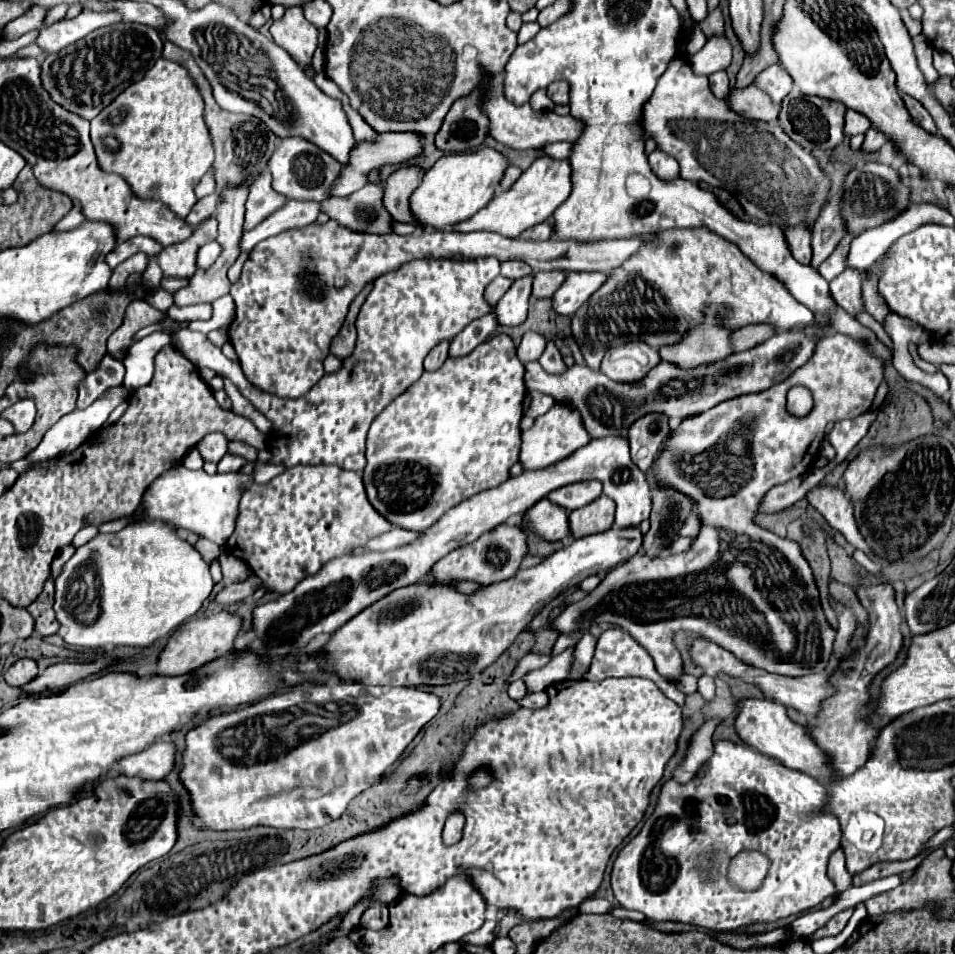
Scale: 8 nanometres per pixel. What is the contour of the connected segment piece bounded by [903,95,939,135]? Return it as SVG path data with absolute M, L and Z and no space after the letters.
M903 95L903 101L905 101L905 107L907 107L913 123L917 123L919 127L923 127L923 129L925 129L927 133L931 133L931 135L939 135L933 119L931 119L931 115L925 111L925 107L923 107L917 99L913 99L913 97L909 97L909 95Z

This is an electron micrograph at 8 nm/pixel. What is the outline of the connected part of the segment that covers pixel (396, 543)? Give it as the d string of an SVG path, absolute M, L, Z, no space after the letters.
M393 527L391 531L369 539L367 545L365 545L365 549L371 549L371 551L389 551L389 549L397 549L397 547L403 547L403 545L411 543L411 541L417 539L419 535L421 535L421 533L413 533L413 531L405 531L405 529Z

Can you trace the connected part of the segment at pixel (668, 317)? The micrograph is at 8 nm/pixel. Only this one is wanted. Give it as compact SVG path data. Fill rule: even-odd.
M697 227L697 229L667 229L647 237L641 243L639 251L631 255L625 263L621 263L617 269L609 271L607 281L581 305L581 309L575 311L575 315L571 317L571 335L577 341L585 363L593 369L599 369L603 355L611 347L625 345L629 341L645 341L649 343L649 347L659 349L663 345L675 343L685 335L685 331L703 321L725 323L731 329L741 329L751 323L769 323L779 333L789 331L793 327L805 329L807 333L817 331L809 327L813 325L813 313L805 305L797 303L797 299L793 299L793 295L785 291L785 285L781 281L777 281L771 273L761 271L731 241L723 239L721 235L713 233L707 227ZM705 303L723 305L725 313L705 317L701 313L701 307Z

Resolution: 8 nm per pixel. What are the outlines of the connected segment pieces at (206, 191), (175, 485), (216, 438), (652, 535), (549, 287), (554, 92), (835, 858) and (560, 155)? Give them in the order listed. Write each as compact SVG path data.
M209 171L201 179L201 183L197 185L197 199L203 199L205 195L211 195L211 193L215 193L215 187L213 187L213 171Z
M177 465L165 471L165 475L155 479L155 483L147 487L141 505L149 519L159 519L171 525L181 539L185 537L180 536L179 530L187 529L189 533L197 533L199 537L205 537L217 545L225 545L225 539L229 539L229 535L233 533L241 491L249 483L251 477L243 473L207 475L203 469L191 471L183 465Z
M211 433L211 435L205 435L197 443L197 449L199 449L203 461L217 465L223 459L223 455L227 453L227 439L221 433Z
M653 487L653 511L651 511L651 529L649 533L643 537L643 549L645 549L645 555L649 557L657 557L661 553L667 551L669 543L675 541L679 535L677 531L681 529L685 517L693 511L693 503L689 499L685 499L685 495L673 491L673 489L659 489L659 487Z
M539 271L533 275L533 295L535 297L553 297L553 293L565 281L565 271Z
M555 81L547 87L547 95L553 99L557 105L567 105L569 103L569 83L567 81Z
M837 849L837 851L833 851L833 853L829 855L827 875L829 875L829 879L835 883L837 893L841 893L841 891L847 889L847 885L849 885L849 881L851 881L851 875L849 875L847 869L845 869L845 855L843 855L841 849Z
M549 143L547 147L541 147L541 155L551 159L567 159L571 151L571 143Z

